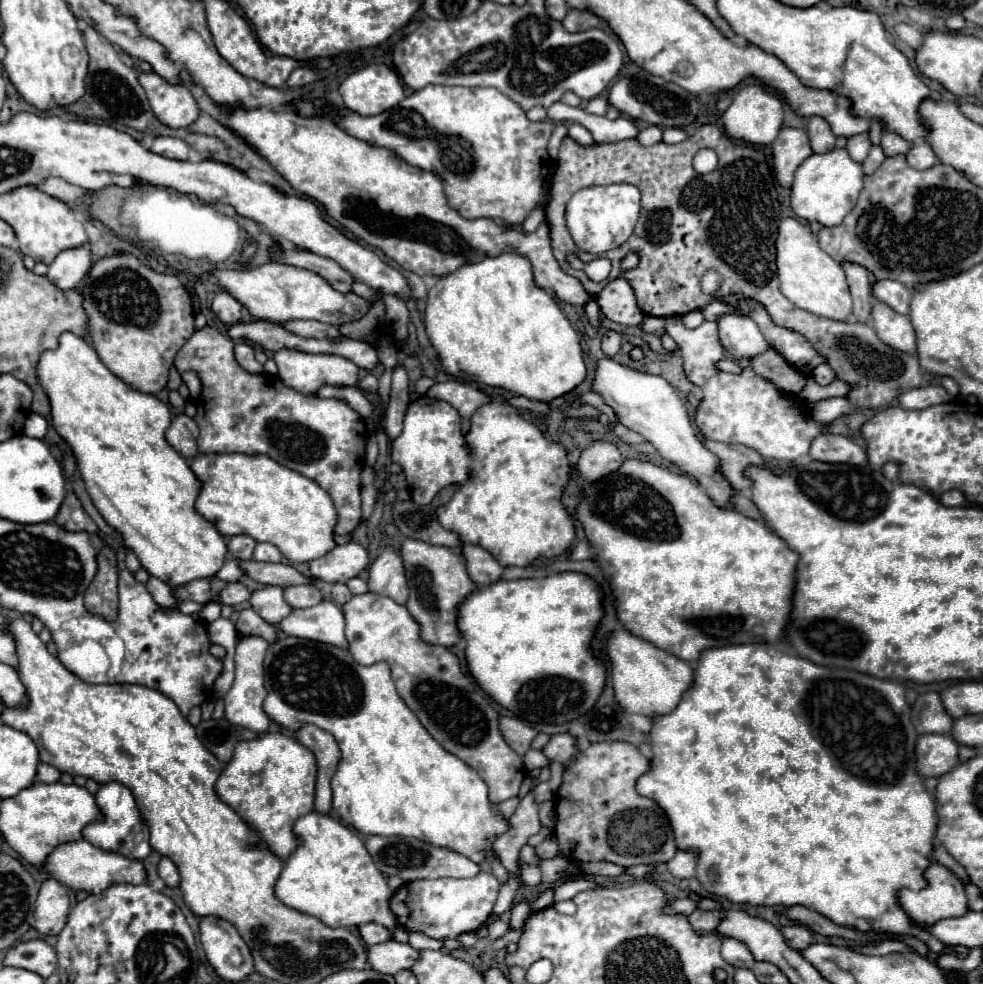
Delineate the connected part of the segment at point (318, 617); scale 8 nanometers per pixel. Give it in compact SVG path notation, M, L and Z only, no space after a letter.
M321 601L319 605L307 609L293 609L291 615L281 619L279 629L291 637L347 647L347 639L343 635L345 619L341 607L337 607L333 601Z

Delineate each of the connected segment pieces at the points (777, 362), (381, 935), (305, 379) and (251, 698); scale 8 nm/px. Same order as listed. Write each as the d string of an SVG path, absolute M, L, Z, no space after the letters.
M767 349L765 353L751 357L749 365L755 369L757 375L773 381L783 393L797 395L807 383L807 377L799 373L795 367L787 365L773 349Z
M379 923L359 925L359 933L361 933L361 939L367 945L375 945L375 943L383 943L383 941L391 939L391 933L383 925L379 925Z
M281 349L275 353L275 363L277 363L277 375L279 379L293 391L303 393L303 395L315 395L319 387L323 385L357 385L359 381L359 367L339 355L311 355L311 353L301 353L301 351L289 351Z
M245 635L237 637L237 647L235 647L235 681L229 693L223 697L225 703L225 719L233 725L251 729L255 733L265 733L269 729L271 719L263 711L263 701L267 697L267 691L263 687L263 657L267 651L269 643L263 641L261 637L255 635Z

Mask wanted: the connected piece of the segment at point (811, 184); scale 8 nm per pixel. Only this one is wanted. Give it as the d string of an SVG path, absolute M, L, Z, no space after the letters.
M833 149L829 153L813 153L795 173L791 187L791 207L797 217L807 221L819 221L825 227L835 227L855 207L863 189L861 163L849 159L845 149Z

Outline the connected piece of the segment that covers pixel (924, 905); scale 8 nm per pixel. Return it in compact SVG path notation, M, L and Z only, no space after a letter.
M931 859L931 865L925 869L923 873L927 885L921 891L909 891L909 889L901 889L897 893L899 905L901 909L917 923L935 923L939 919L949 919L949 917L961 917L965 915L967 909L967 897L965 897L965 889L963 883L955 877L953 871L949 871L947 867L943 867L941 863L937 863L935 859Z

